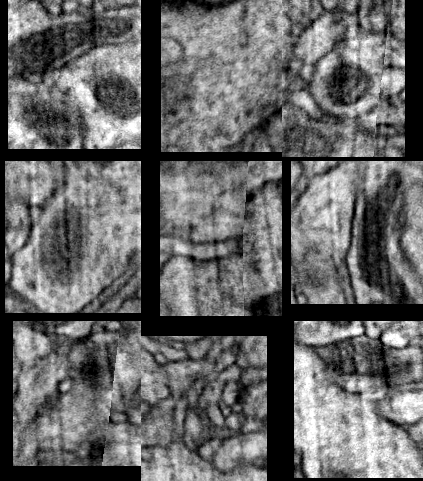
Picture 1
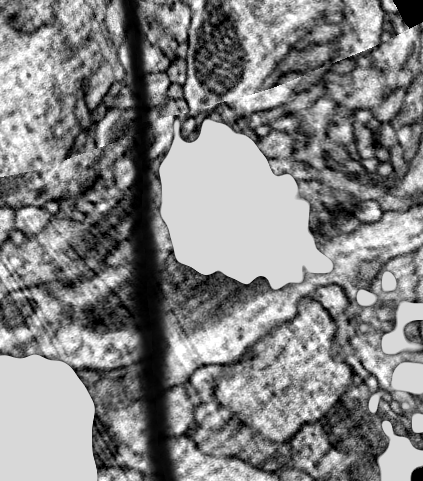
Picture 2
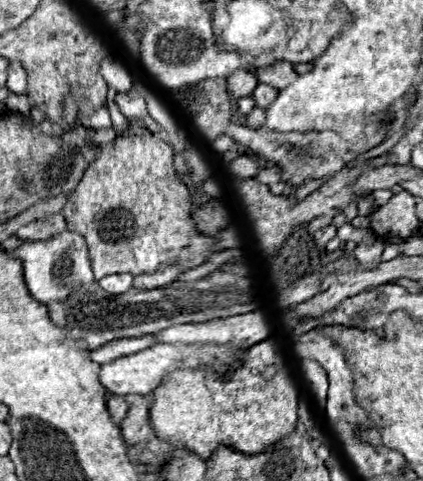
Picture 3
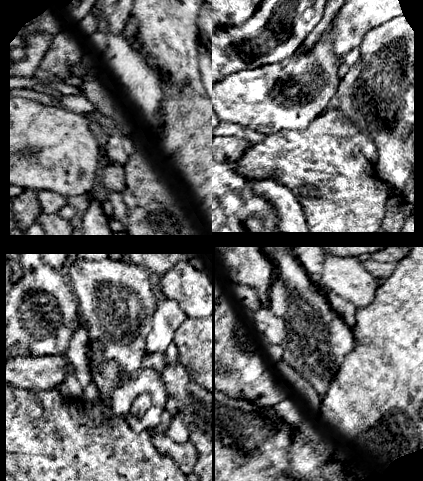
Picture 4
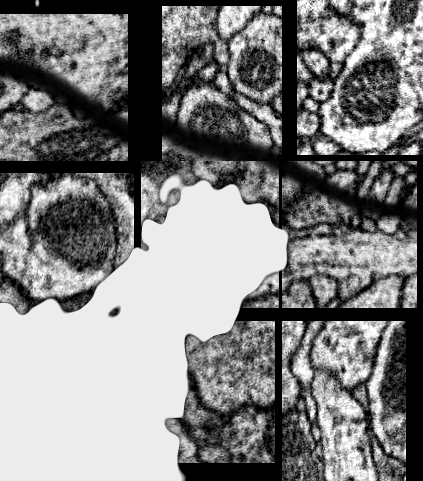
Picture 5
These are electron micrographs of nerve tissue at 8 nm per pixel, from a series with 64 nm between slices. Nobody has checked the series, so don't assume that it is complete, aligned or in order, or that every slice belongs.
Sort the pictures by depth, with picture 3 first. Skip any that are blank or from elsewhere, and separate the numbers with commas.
3, 4, 1, 5, 2

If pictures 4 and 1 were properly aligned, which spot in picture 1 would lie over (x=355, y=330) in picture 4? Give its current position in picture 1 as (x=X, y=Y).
(x=364, y=395)

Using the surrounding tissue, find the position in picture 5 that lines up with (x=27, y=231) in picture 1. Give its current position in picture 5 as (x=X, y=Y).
(x=332, y=85)

